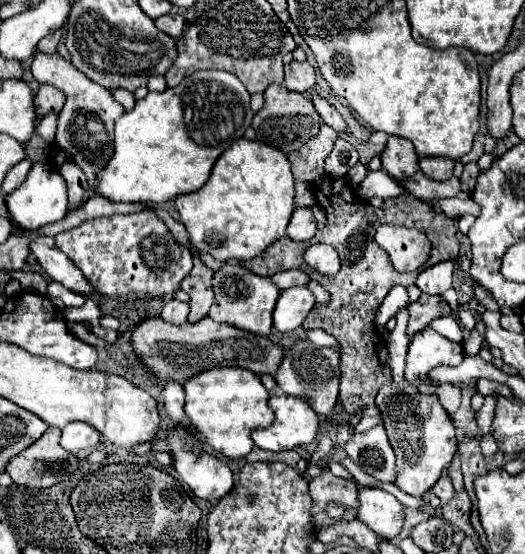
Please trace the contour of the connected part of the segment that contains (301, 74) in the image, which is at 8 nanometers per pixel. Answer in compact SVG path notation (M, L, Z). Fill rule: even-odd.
M303 61L303 63L289 63L285 65L285 87L289 91L297 91L303 93L307 89L311 89L315 85L315 69Z

